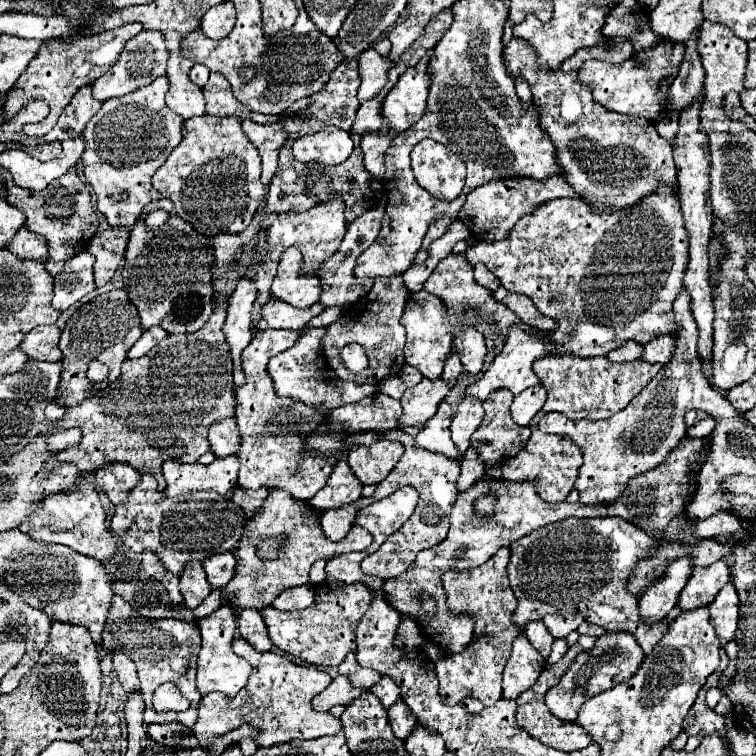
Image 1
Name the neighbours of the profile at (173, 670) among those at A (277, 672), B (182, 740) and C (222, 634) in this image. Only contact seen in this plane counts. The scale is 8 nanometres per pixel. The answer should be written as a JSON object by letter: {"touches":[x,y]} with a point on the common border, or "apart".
{"A":{"touches":[197,711]},"B":{"touches":[171,722]},"C":{"touches":[197,659]}}

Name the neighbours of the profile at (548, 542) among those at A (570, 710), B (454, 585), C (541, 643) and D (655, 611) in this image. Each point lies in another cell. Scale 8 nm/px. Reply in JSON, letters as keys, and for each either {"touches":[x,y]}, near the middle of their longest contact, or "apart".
{"A":{"touches":[632,637]},"B":{"touches":[513,593]},"C":{"touches":[531,622]},"D":{"touches":[652,622]}}

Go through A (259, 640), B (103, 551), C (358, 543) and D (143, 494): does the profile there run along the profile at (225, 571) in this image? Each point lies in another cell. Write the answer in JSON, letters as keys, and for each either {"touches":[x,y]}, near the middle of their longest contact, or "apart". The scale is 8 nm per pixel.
{"A":"apart","B":"apart","C":{"touches":[234,569]},"D":{"touches":[217,554]}}

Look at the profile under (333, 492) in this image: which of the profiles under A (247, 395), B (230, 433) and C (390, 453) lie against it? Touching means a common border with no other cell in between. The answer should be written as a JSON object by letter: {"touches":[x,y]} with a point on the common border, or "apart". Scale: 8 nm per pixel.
{"A":{"touches":[325,483]},"B":"apart","C":{"touches":[352,472]}}

